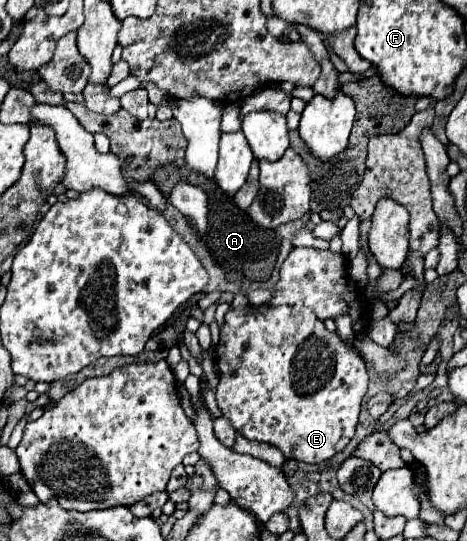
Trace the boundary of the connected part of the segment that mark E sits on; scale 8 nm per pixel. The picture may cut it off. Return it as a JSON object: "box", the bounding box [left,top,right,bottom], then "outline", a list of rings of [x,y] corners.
{"box":[216,306,368,464],"outline":[[[306,306],[260,308],[254,314],[248,314],[246,308],[228,310],[226,322],[224,322],[222,334],[220,334],[220,344],[216,346],[216,370],[218,370],[218,378],[220,378],[220,384],[216,388],[216,402],[218,402],[220,410],[222,410],[222,414],[232,422],[232,426],[236,430],[240,430],[248,440],[272,444],[278,450],[282,450],[286,458],[306,462],[306,464],[320,464],[324,460],[330,460],[336,452],[344,450],[344,446],[354,436],[354,430],[356,430],[356,424],[358,424],[358,414],[360,414],[360,404],[362,404],[362,398],[364,398],[366,386],[368,386],[366,364],[362,362],[362,358],[358,356],[358,352],[352,346],[346,346],[334,332],[328,332],[324,328],[322,320],[314,318],[314,314],[310,310],[306,310]]]}

